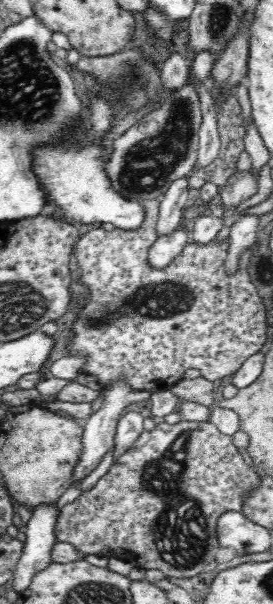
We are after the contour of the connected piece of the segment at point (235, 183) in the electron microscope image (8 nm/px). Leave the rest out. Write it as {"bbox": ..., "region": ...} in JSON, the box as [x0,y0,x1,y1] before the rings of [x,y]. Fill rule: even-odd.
{"bbox":[220,171,257,214],"region":[[[236,171],[220,189],[221,207],[230,214],[243,201],[253,197],[255,193],[257,193],[257,179],[253,173]]]}

